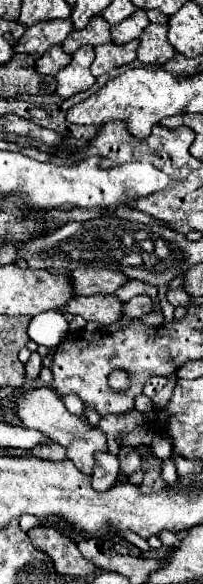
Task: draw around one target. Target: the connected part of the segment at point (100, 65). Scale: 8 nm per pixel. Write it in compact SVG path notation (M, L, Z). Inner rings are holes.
M139 39L129 41L125 45L107 43L107 45L95 47L95 61L91 65L93 77L99 77L99 75L103 75L115 67L131 63L137 57L137 47L139 47Z

